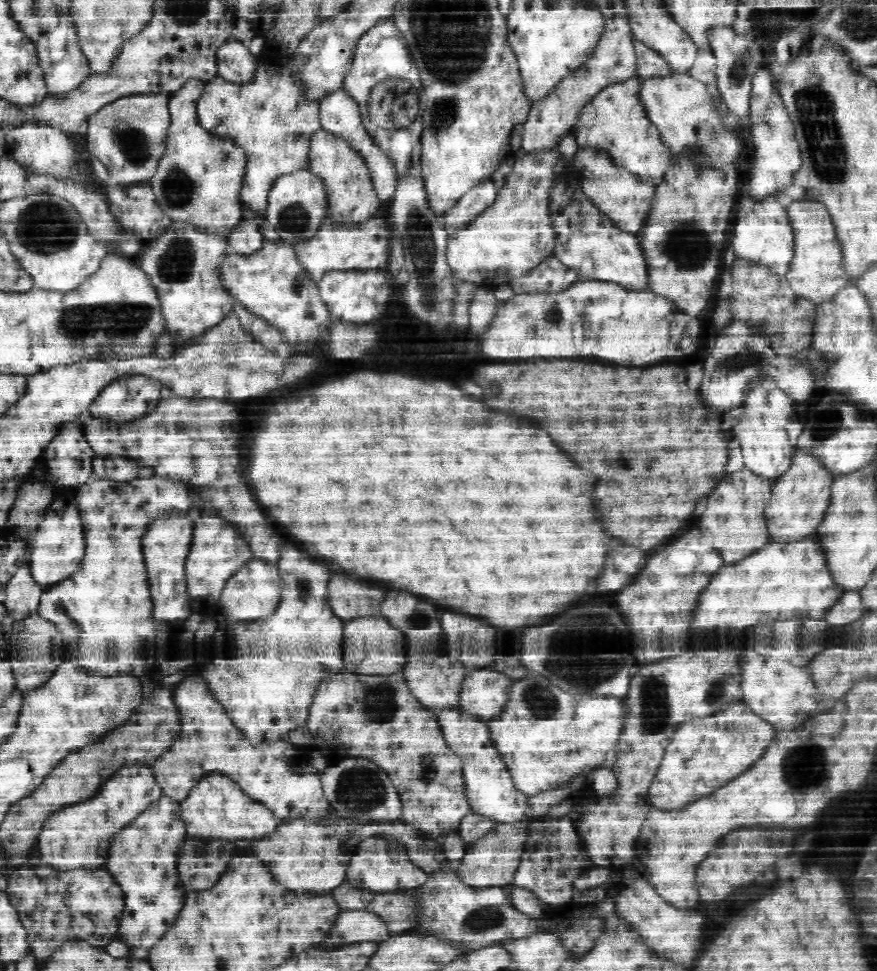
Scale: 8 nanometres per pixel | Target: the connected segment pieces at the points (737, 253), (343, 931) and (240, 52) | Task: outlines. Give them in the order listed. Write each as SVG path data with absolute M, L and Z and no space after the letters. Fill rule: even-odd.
M770 197L761 203L755 203L751 213L735 217L733 223L734 232L728 245L733 258L767 266L774 273L786 274L794 257L794 238L784 203Z
M341 910L329 937L321 947L334 948L340 944L362 941L388 940L392 933L388 930L383 916L367 910Z
M226 40L216 50L216 72L218 77L232 82L246 82L252 78L256 68L256 57L250 53L248 43Z

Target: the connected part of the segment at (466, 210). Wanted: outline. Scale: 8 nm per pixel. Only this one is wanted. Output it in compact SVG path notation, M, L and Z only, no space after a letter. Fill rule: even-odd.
M491 177L472 186L464 196L447 212L445 216L445 230L454 233L460 224L474 220L480 210L490 206L498 194L498 187Z

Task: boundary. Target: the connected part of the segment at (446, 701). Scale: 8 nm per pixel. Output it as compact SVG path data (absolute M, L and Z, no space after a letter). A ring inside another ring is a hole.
M434 660L434 664L406 662L401 673L412 696L432 712L458 704L458 690L464 678L464 666L454 660Z

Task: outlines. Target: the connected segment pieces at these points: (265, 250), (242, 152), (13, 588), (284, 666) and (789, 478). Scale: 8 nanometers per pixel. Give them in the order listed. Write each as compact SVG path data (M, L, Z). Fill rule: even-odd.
M264 241L260 249L249 254L227 251L218 262L217 270L220 283L231 298L244 305L250 313L262 316L276 325L290 342L314 340L326 328L326 320L330 317L326 303L319 296L317 283L308 279L304 267L296 261L293 245Z
M190 79L169 100L171 125L166 150L158 168L148 183L162 212L174 222L188 222L211 237L227 239L242 219L241 190L248 166L246 149L233 138L214 135L198 123L197 102L202 96L206 80Z
M22 565L7 584L3 603L8 614L15 620L22 620L30 612L36 612L44 590L30 576L28 566Z
M286 546L284 550L281 550L277 567L284 585L281 601L275 611L247 622L231 621L227 627L230 628L230 632L222 642L228 642L230 646L228 650L240 656L214 658L214 662L204 670L204 676L210 682L214 696L218 696L218 700L230 712L230 718L234 718L238 728L242 728L248 740L254 740L254 744L258 744L258 740L278 740L278 736L284 736L286 732L304 726L308 718L308 708L314 698L314 690L320 684L320 680L343 668L340 650L342 650L344 624L340 618L334 618L334 611L324 600L330 572L324 566L312 562L308 556L304 556L294 546Z
M800 451L795 452L790 468L774 480L770 504L764 510L764 520L766 521L766 528L768 528L768 536L770 536L768 542L790 544L792 542L798 543L802 538L812 538L825 517L830 502L833 477L814 457L802 454Z

